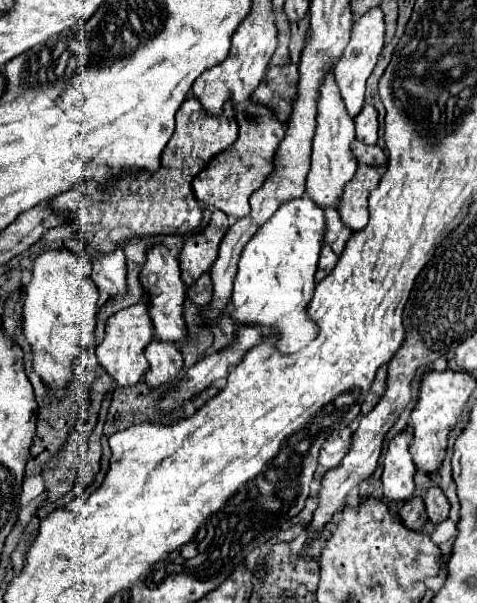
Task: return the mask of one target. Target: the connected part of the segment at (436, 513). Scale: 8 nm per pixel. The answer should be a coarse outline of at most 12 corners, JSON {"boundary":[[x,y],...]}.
{"boundary":[[439,487],[425,493],[431,523],[449,517],[449,501]]}

